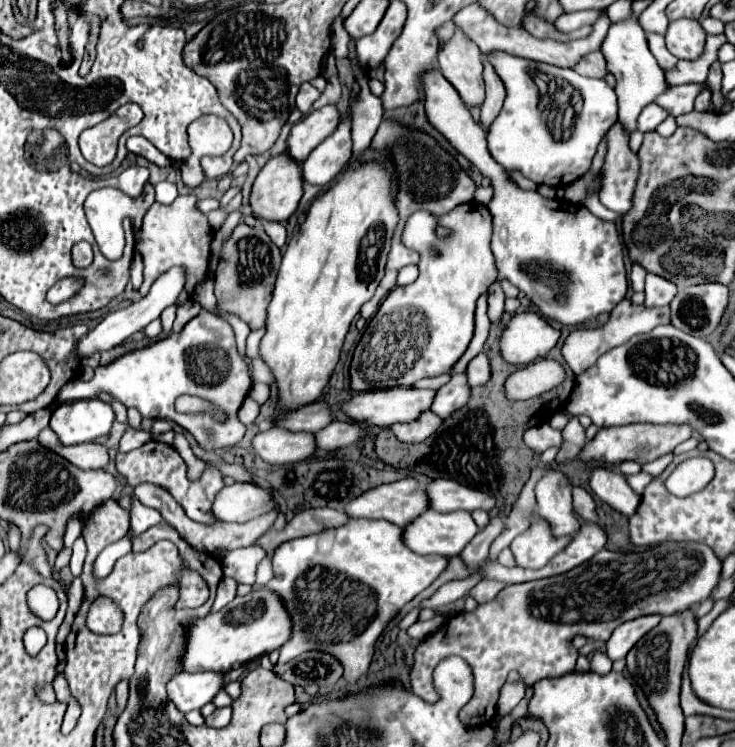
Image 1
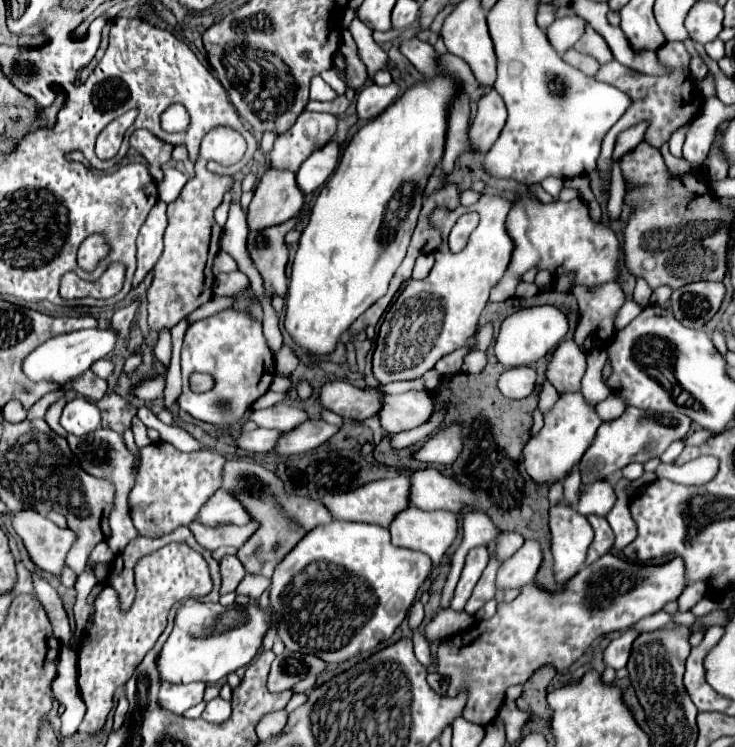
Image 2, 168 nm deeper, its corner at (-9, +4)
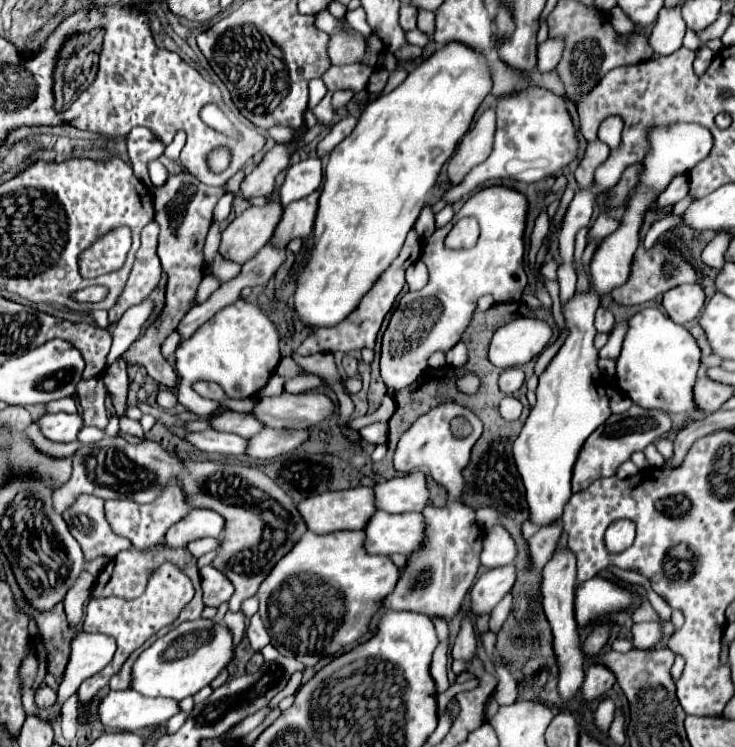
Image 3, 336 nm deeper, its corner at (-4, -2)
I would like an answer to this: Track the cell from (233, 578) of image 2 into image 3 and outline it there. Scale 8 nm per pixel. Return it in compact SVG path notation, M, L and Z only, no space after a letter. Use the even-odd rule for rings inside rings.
M207 565L199 569L199 575L203 587L203 603L207 607L219 607L221 603L229 601L229 597L233 595L233 585L221 571Z

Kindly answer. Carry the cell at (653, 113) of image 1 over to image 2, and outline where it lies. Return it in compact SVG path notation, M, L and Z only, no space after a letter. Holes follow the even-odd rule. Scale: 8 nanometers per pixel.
M638 123L638 125L634 125L634 127L630 127L628 131L624 131L624 133L620 133L620 141L618 141L618 145L616 145L616 151L614 151L614 159L620 159L622 155L626 155L626 153L630 153L642 139L644 139L644 133L648 131L648 123Z

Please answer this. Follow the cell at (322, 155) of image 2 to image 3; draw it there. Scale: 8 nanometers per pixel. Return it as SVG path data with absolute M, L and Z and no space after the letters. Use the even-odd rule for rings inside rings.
M307 159L307 161L293 163L285 175L283 185L277 191L277 199L285 207L317 191L321 181L323 181L323 171L321 171L319 159Z

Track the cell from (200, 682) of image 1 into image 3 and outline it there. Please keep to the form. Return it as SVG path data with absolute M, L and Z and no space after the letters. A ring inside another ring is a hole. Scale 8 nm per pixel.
M109 691L97 705L97 717L105 727L117 731L139 731L149 725L161 725L179 713L179 705L165 697L143 697L135 691Z

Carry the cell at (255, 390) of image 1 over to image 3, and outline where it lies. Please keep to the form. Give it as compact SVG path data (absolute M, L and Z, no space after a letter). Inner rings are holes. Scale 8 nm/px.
M303 371L299 375L295 375L293 379L287 379L285 383L285 391L287 393L305 393L305 391L311 391L311 389L317 389L323 385L323 379L315 373L309 373L309 371Z

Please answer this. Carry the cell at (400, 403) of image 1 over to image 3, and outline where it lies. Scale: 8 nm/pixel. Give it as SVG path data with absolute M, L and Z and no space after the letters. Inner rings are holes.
M283 391L277 397L267 397L267 399L261 397L255 403L251 415L255 415L265 427L271 427L271 429L309 429L311 425L317 425L323 419L327 419L329 415L333 415L333 403L329 397L325 397L321 393L293 395L293 393Z

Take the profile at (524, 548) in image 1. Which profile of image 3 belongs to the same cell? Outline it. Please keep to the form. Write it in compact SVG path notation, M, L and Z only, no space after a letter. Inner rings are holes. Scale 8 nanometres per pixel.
M513 565L485 571L471 587L471 611L475 615L491 613L491 609L503 599L503 595L511 591L515 577L517 577L517 571Z

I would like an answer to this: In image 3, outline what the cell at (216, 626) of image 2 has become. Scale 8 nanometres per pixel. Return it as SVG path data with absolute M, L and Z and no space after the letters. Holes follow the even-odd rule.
M211 619L185 621L171 629L167 635L147 647L131 667L131 691L145 697L169 697L181 701L195 695L209 685L223 667L233 659L233 639L227 627L213 623Z

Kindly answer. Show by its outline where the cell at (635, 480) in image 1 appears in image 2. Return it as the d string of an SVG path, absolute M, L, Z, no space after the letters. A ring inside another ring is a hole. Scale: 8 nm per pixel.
M704 455L698 457L682 467L676 467L674 463L670 465L660 465L656 475L658 479L670 479L683 485L706 485L708 481L712 481L718 473L718 459L712 455Z

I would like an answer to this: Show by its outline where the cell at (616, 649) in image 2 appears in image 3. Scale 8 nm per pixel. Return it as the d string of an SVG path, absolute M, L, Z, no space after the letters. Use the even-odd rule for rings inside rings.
M589 665L589 671L585 673L585 681L581 687L581 695L587 703L597 701L613 687L613 683L615 675L611 675L609 669L605 669L603 665Z

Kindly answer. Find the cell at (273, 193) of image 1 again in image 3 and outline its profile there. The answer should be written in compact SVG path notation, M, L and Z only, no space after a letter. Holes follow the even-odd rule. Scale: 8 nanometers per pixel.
M285 172L277 176L269 205L249 207L247 211L243 211L243 215L239 215L223 229L221 245L219 245L219 255L223 259L243 265L249 259L253 259L257 251L273 237L273 231L281 221L281 213L283 213L283 207L277 199L277 191L284 179Z

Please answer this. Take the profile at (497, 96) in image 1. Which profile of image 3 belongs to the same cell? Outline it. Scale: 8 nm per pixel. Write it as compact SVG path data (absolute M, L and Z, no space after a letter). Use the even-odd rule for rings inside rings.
M487 109L475 123L475 127L465 133L461 139L455 155L451 157L447 165L447 175L451 185L459 185L463 177L481 161L485 161L491 153L493 145L493 135L495 135L495 111Z

